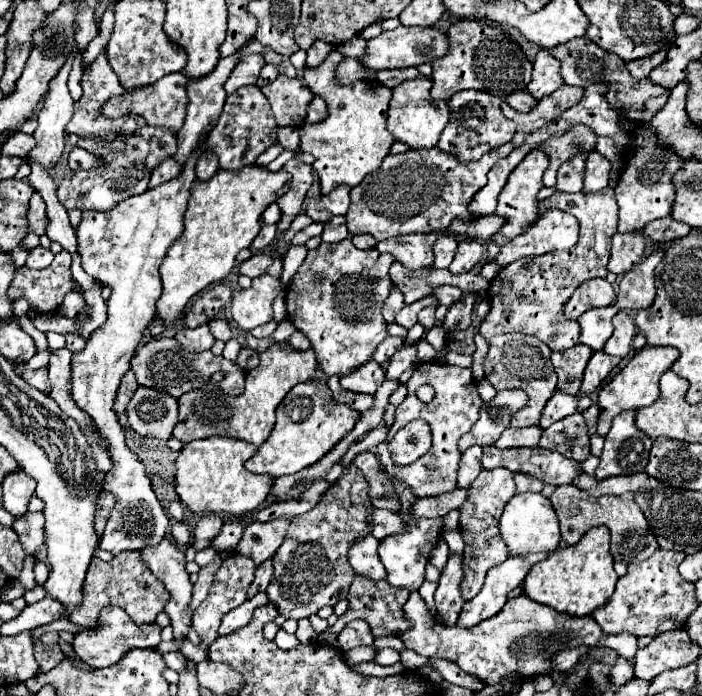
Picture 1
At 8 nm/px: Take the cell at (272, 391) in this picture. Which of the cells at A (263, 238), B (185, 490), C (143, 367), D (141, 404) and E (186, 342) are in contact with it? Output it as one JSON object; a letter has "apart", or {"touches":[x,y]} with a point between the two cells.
{"A":"apart","B":{"touches":[223,436]},"C":{"touches":[229,393]},"D":{"touches":[177,417]},"E":"apart"}

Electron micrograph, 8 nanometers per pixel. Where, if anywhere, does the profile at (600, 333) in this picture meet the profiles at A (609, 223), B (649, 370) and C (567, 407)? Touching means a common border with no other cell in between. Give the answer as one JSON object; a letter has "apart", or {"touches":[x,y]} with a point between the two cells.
{"A":{"touches":[579,331]},"B":"apart","C":"apart"}

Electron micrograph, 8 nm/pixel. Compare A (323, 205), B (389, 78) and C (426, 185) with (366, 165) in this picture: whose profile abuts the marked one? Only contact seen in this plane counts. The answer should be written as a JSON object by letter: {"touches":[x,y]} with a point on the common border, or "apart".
{"A":{"touches":[336,187]},"B":{"touches":[383,85]},"C":{"touches":[370,173]}}

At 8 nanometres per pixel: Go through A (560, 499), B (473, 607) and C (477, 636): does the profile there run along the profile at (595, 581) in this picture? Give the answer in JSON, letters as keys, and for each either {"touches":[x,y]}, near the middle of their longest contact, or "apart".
{"A":{"touches":[588,530]},"B":{"touches":[530,568]},"C":{"touches":[554,608]}}

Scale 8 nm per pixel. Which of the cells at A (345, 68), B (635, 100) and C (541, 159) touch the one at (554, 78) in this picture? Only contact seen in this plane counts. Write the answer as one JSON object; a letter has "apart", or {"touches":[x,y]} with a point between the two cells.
{"A":"apart","B":{"touches":[560,64]},"C":"apart"}

